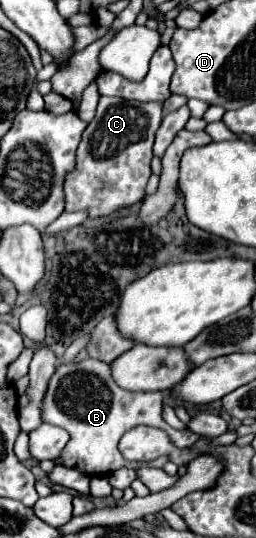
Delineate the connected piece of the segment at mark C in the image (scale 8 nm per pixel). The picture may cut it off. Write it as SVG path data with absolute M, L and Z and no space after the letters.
M101 96L97 114L85 128L75 152L75 168L65 176L65 210L83 210L89 220L97 220L131 208L143 200L145 186L151 176L151 146L161 120L161 102L149 104Z

